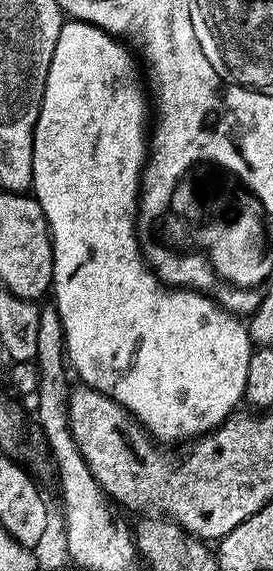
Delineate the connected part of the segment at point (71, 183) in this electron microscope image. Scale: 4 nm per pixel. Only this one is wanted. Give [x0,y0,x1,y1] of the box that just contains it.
[32,18,252,446]

